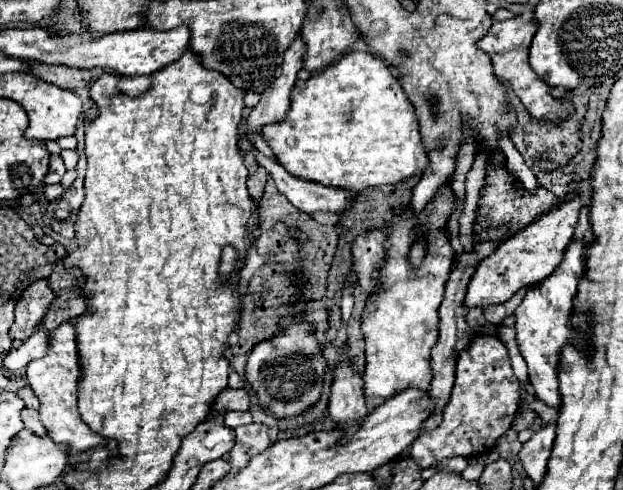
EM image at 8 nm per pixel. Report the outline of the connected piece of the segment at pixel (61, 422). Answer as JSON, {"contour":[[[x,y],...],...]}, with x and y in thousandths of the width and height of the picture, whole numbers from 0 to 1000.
{"contour":[[[100,659],[83,676],[83,696],[77,696],[77,724],[67,733],[48,737],[42,749],[42,769],[58,810],[64,814],[64,855],[77,876],[77,888],[90,904],[112,908],[112,929],[125,929],[154,908],[173,908],[180,924],[186,924],[186,904],[170,904],[167,892],[151,884],[125,847],[125,773],[128,773],[128,741],[122,712],[122,676],[116,659]]]}

